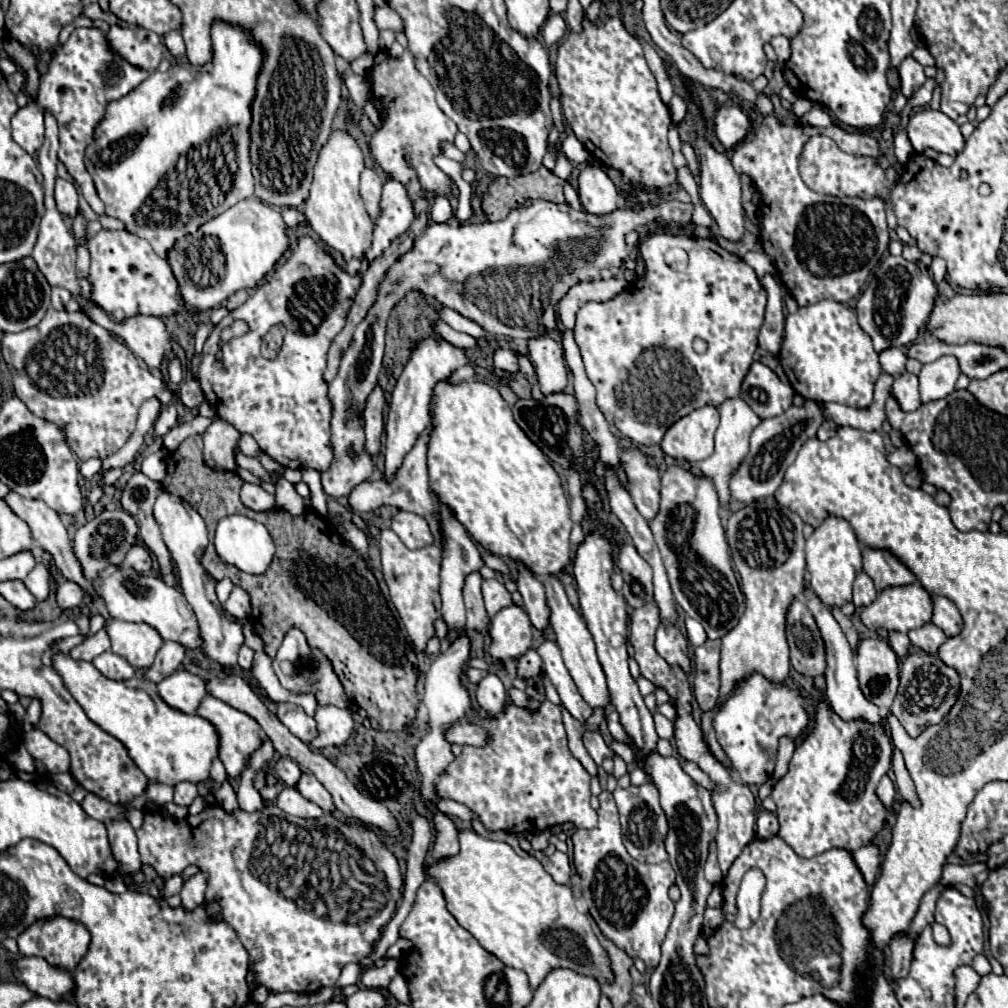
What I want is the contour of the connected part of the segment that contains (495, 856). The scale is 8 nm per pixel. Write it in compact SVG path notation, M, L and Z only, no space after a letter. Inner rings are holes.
M458 830L460 852L456 856L434 860L426 874L438 884L444 894L448 912L456 918L456 922L468 930L484 950L494 954L510 968L520 968L528 974L530 988L536 990L544 976L554 968L570 968L574 972L586 976L604 976L612 978L608 958L600 942L596 940L592 926L584 914L578 914L574 906L574 896L568 886L556 884L552 876L542 868L540 860L534 856L518 856L508 844L494 842L488 838L480 838L472 830Z

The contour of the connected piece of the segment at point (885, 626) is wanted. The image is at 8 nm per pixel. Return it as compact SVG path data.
M918 584L894 586L894 588L886 588L886 590L878 592L878 596L876 596L876 600L872 604L858 608L858 616L860 616L862 624L868 630L908 632L908 630L918 628L918 624L926 624L926 620L930 620L930 616L932 616L932 600L930 600L930 594Z

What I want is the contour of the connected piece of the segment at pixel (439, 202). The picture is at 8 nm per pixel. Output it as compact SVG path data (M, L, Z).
M436 196L432 206L430 206L430 220L442 224L442 222L450 222L452 216L454 216L454 212L452 212L452 206L450 206L448 198Z

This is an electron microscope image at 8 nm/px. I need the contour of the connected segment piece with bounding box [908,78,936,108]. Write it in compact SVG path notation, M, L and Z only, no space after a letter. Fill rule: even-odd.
M928 78L928 80L924 82L924 86L910 98L908 104L910 104L912 108L924 108L924 106L928 106L930 100L932 100L934 88L936 88L936 80L934 80L934 78Z

